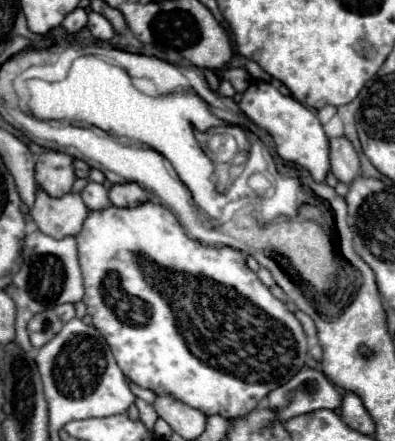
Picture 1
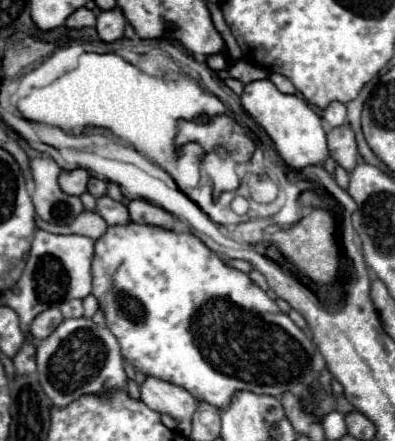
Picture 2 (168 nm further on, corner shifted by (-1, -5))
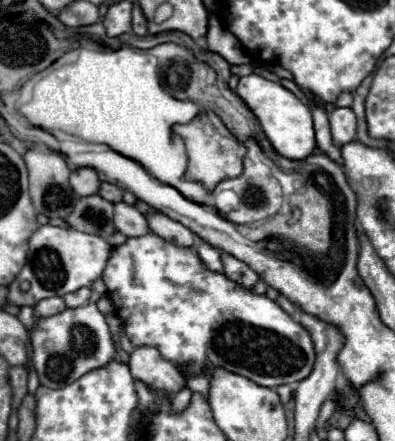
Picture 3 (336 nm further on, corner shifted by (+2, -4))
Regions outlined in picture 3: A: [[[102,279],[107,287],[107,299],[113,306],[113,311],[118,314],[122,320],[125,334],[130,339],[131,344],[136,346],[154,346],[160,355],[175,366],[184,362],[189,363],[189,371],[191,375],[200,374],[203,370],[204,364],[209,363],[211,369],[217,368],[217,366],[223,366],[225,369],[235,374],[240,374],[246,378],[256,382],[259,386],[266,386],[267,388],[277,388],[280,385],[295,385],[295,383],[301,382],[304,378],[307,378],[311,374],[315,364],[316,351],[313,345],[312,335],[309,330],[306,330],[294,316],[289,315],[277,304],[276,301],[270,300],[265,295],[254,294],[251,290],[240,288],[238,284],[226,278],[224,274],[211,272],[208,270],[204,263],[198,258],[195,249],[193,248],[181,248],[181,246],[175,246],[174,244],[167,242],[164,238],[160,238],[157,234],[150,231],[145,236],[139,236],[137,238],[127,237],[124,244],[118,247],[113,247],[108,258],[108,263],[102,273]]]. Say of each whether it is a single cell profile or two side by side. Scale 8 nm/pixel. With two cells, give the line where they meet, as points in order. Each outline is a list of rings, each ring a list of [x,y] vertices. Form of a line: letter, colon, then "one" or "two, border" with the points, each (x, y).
A: one

